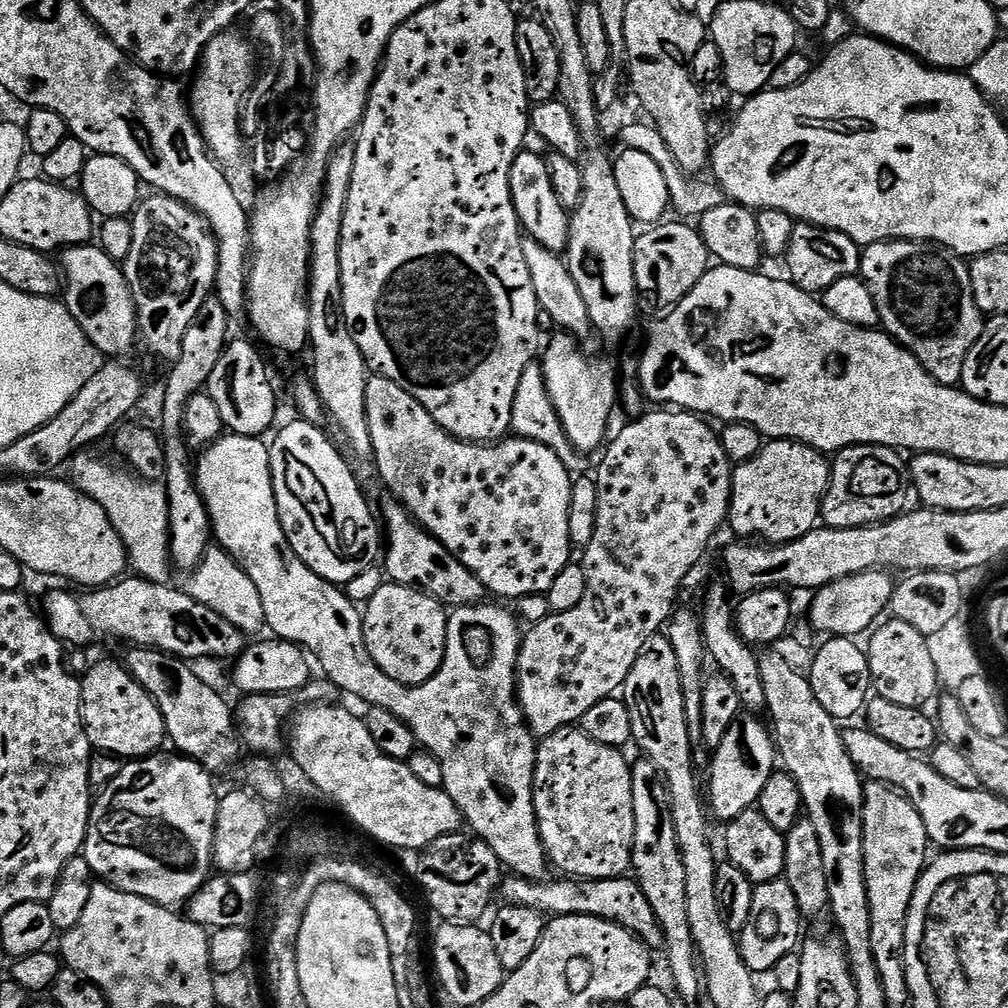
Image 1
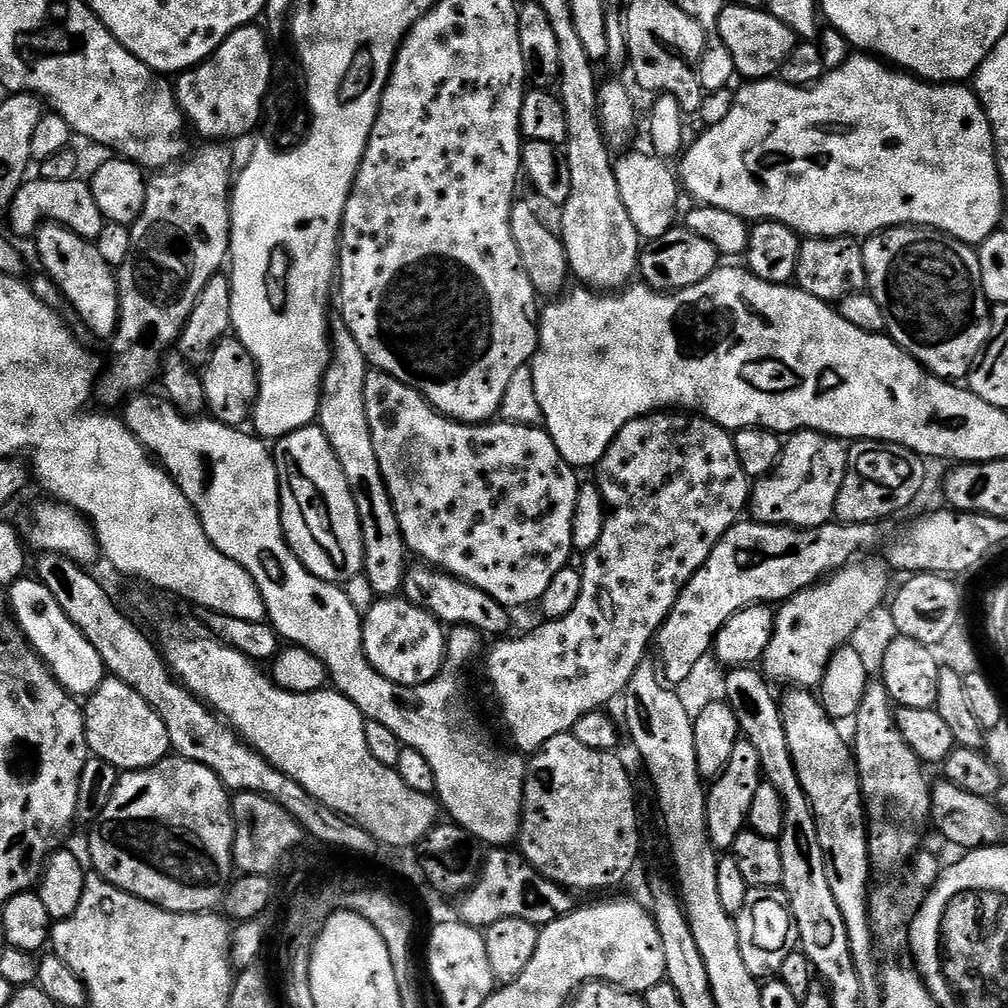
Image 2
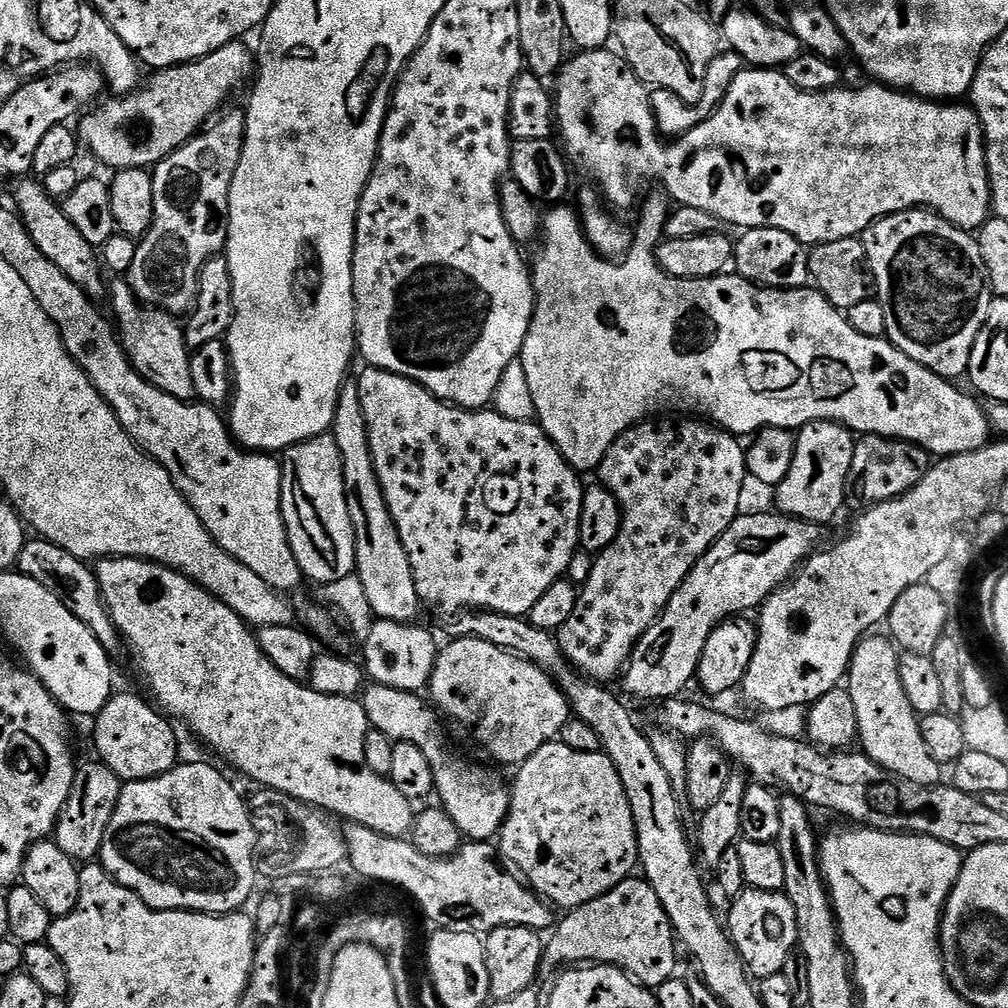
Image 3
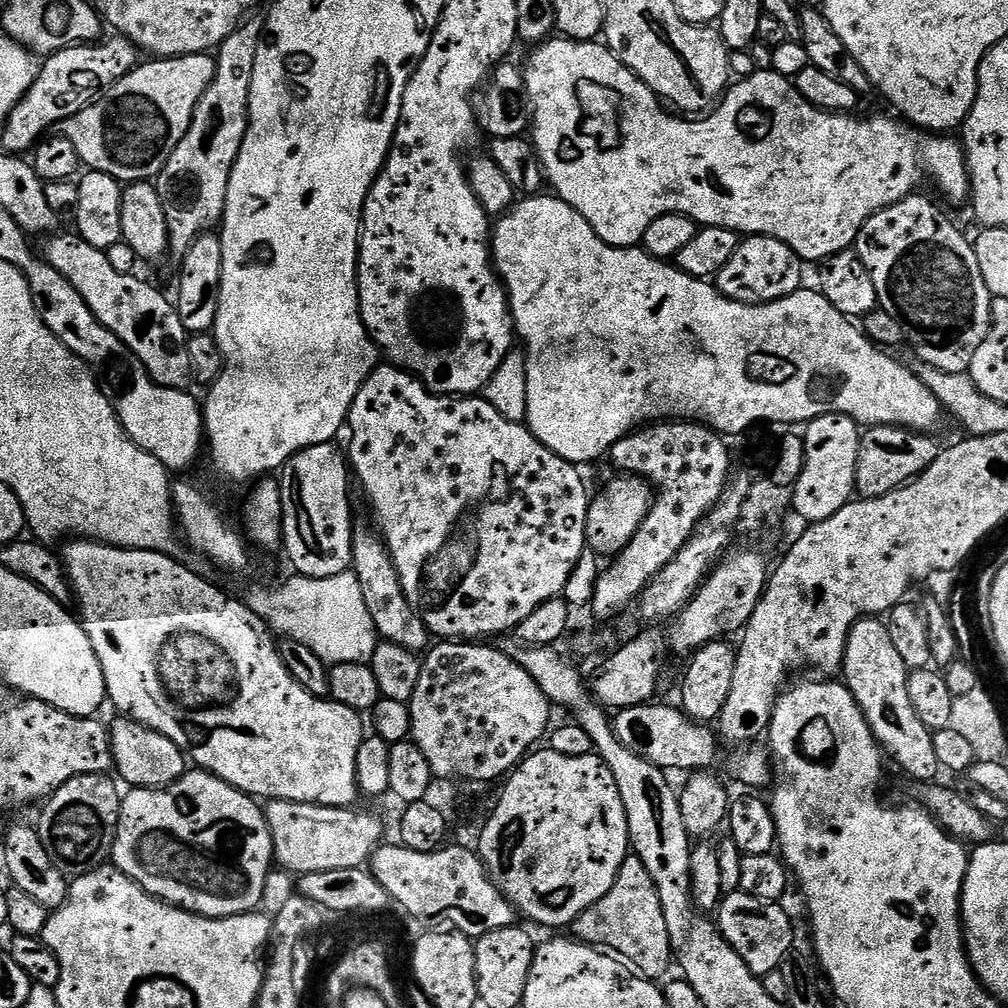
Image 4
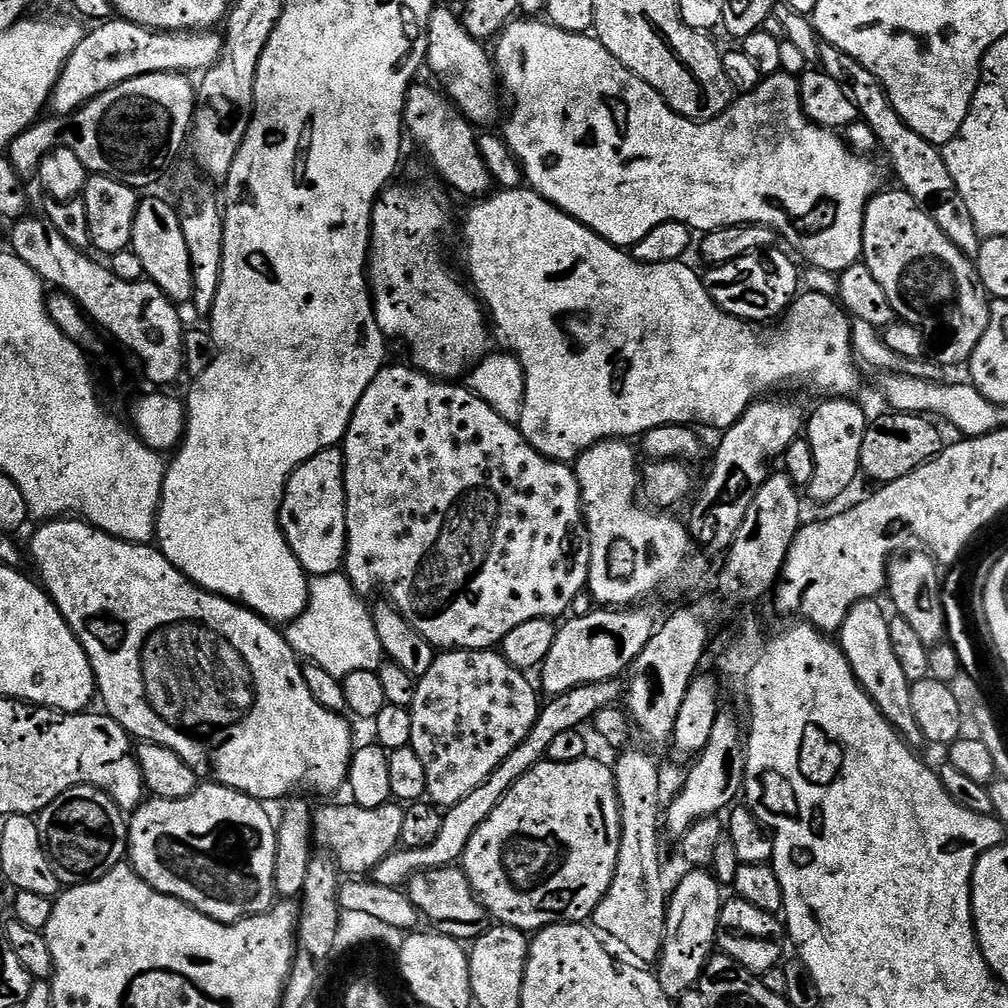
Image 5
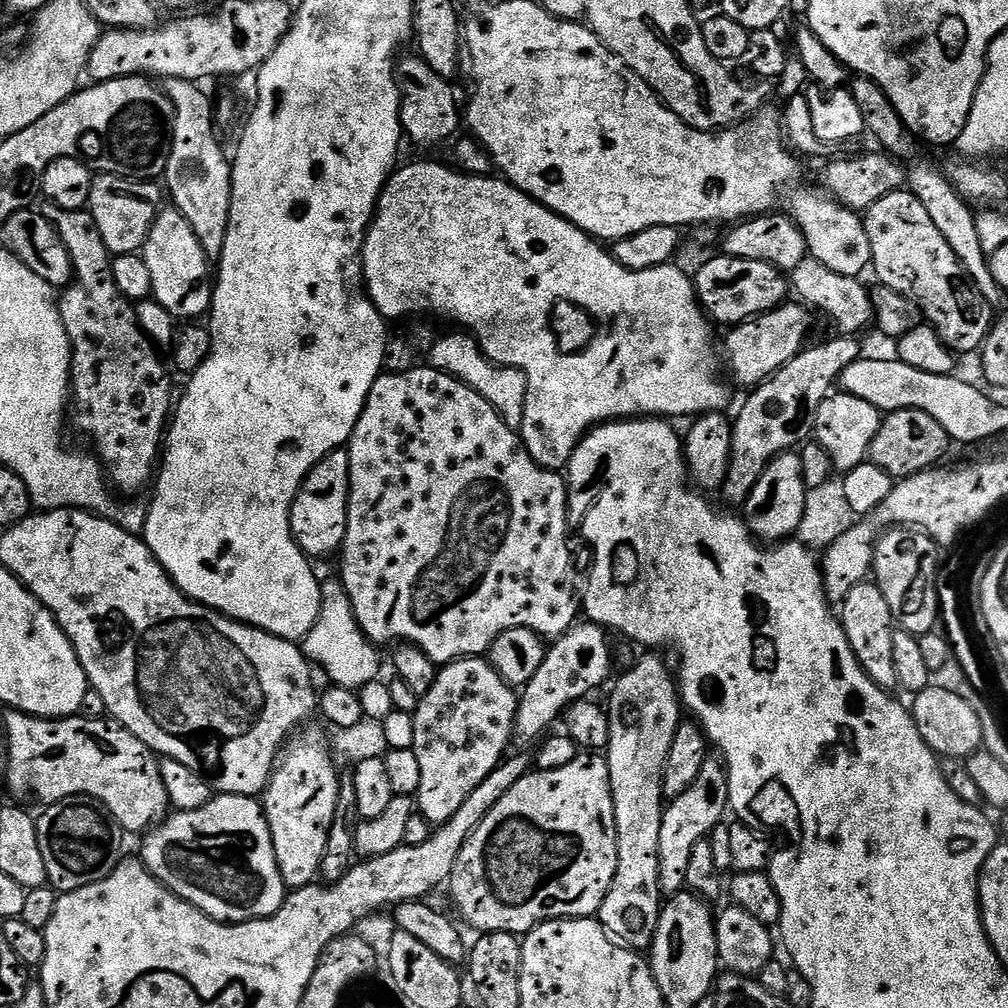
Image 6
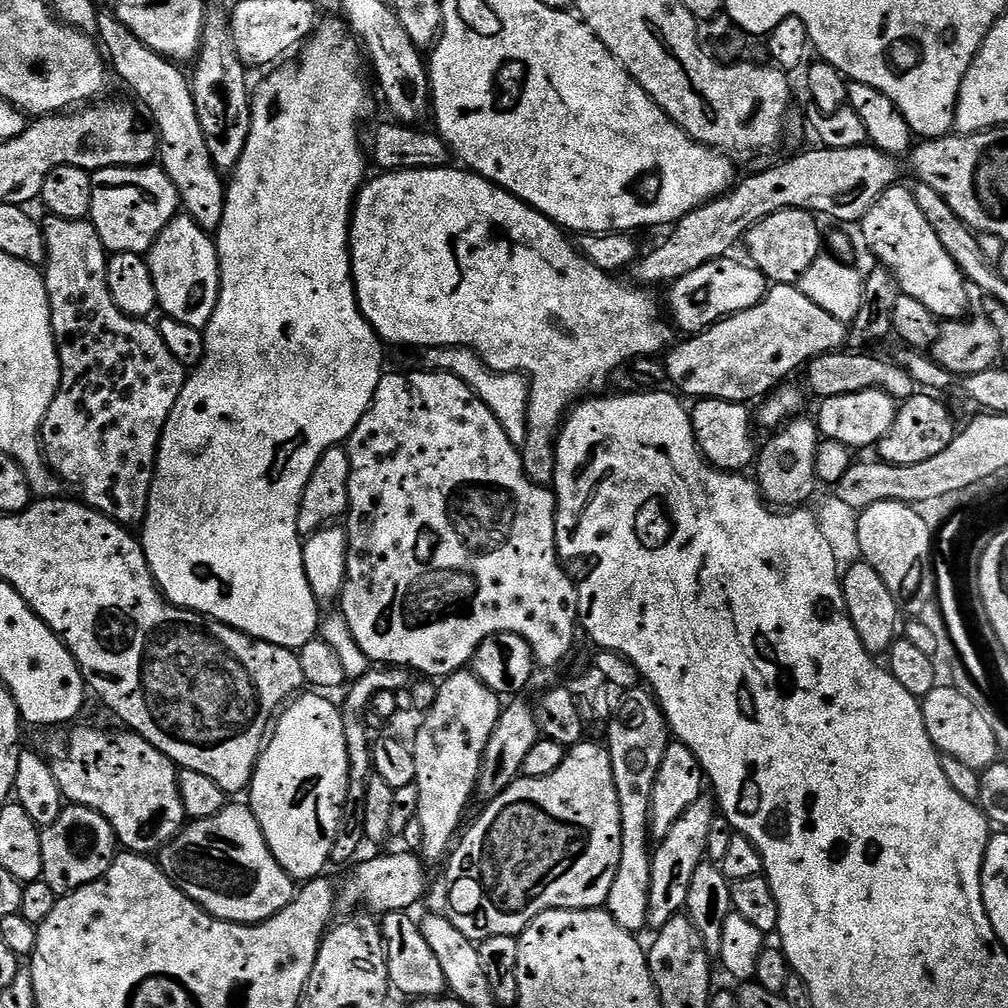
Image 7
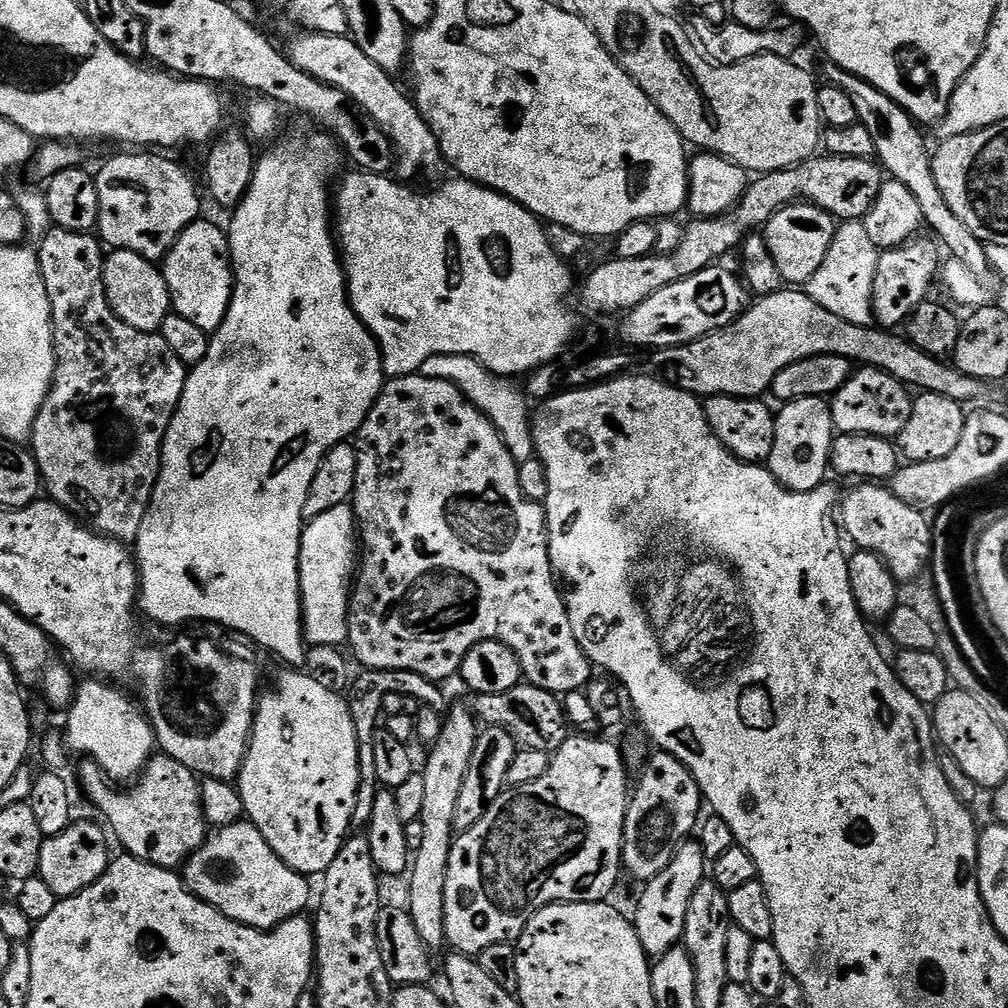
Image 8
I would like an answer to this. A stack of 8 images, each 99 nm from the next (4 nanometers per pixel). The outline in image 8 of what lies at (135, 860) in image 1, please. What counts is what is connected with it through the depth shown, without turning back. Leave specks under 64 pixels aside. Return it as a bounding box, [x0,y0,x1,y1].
[182,822,314,930]

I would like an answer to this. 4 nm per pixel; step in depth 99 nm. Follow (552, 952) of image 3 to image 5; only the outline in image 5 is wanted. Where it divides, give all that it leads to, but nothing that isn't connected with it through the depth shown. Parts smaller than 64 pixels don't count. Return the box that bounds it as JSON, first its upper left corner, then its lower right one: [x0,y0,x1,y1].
[590,750,666,966]

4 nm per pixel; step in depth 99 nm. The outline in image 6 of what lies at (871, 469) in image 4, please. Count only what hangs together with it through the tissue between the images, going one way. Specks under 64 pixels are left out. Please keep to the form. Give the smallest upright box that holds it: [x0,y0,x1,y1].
[868,410,950,478]

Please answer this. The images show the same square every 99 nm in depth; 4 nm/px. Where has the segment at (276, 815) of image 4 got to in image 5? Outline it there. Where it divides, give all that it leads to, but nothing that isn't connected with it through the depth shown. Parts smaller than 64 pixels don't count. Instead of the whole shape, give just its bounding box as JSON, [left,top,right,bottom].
[311,802,404,878]

